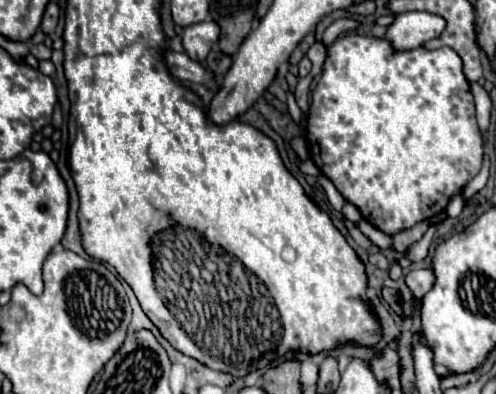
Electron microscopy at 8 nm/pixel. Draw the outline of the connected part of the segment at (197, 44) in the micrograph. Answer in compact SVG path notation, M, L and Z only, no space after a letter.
M212 20L186 26L184 34L182 34L182 44L186 48L186 54L192 60L204 62L206 56L208 56L208 52L210 52L210 48L218 40L218 34L220 34L220 28Z

